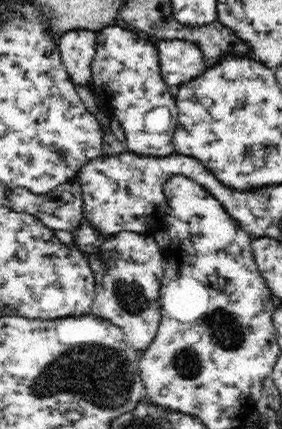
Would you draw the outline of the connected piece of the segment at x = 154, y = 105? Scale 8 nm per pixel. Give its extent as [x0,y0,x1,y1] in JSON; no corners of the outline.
[90,22,177,158]

